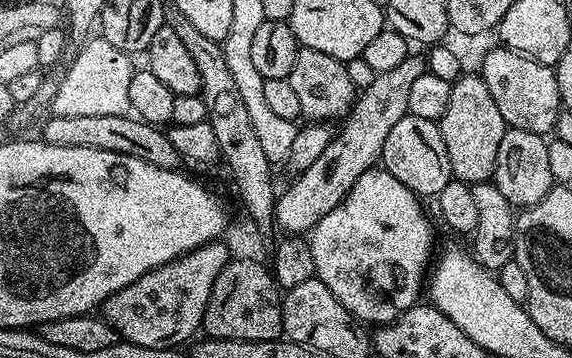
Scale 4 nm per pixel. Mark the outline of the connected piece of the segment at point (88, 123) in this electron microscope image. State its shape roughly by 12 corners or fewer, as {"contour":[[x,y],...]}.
{"contour":[[129,113],[50,116],[41,141],[100,148],[173,170],[163,129]]}

